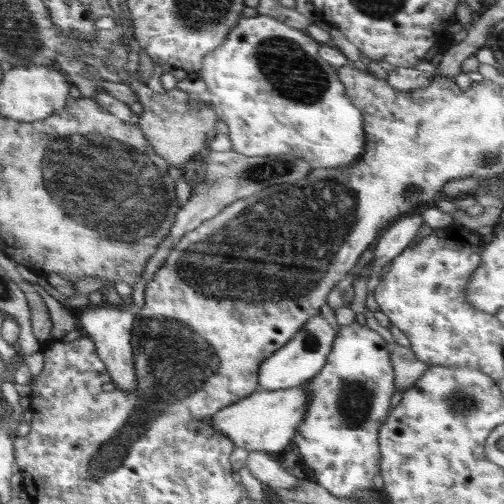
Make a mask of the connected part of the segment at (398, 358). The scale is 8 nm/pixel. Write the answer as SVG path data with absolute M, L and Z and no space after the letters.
M388 343L390 362L394 373L394 386L396 391L402 392L411 388L416 380L426 372L428 365L418 360L411 348Z

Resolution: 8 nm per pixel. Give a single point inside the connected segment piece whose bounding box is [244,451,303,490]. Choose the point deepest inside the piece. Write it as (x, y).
(262, 466)

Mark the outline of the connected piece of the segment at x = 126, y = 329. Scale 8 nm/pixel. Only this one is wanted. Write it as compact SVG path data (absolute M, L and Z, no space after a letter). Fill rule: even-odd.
M107 304L106 306L89 305L76 312L75 316L85 336L90 337L94 340L94 344L97 344L97 351L108 365L109 372L117 381L118 388L134 391L138 387L138 378L134 378L134 366L132 366L134 364L133 348L130 348L130 330L133 330L134 314L124 312L124 306Z

